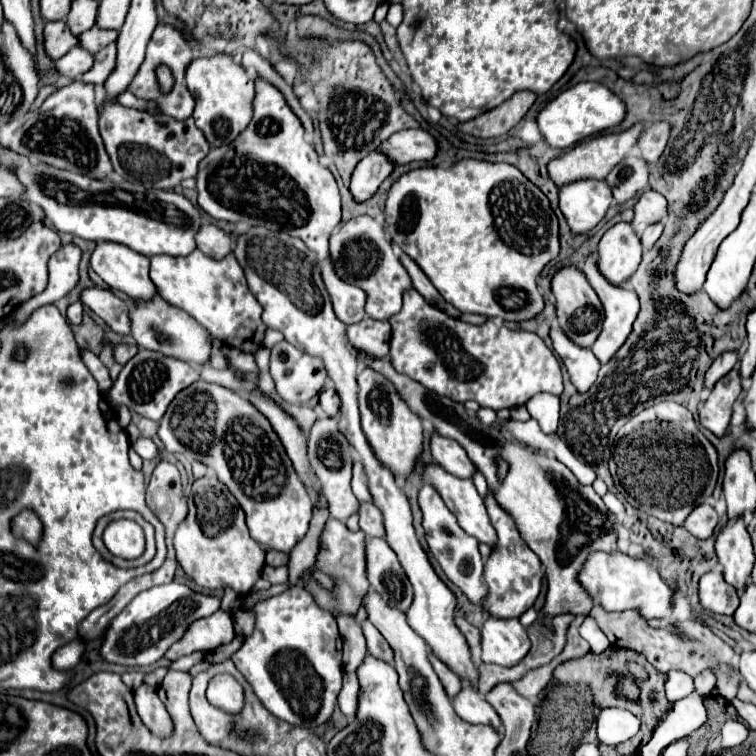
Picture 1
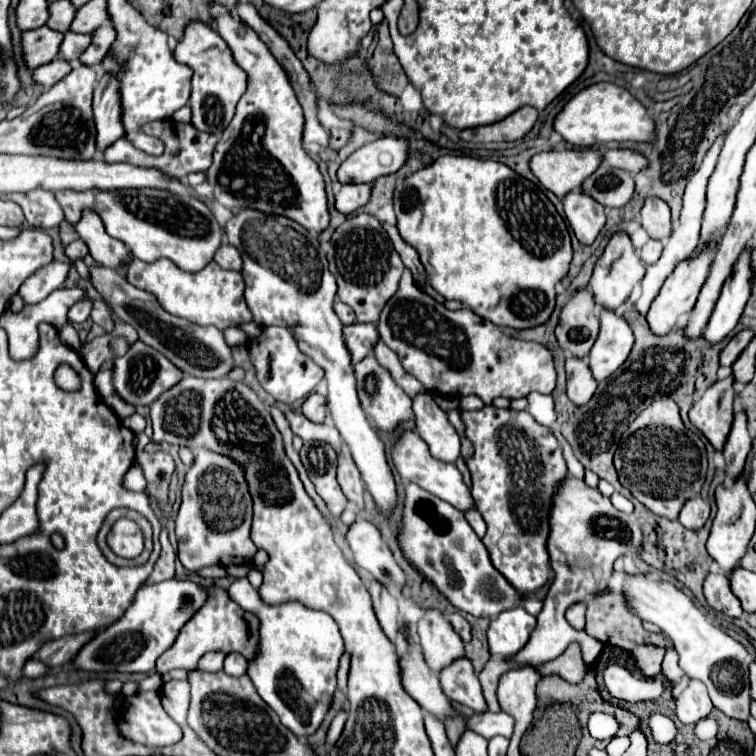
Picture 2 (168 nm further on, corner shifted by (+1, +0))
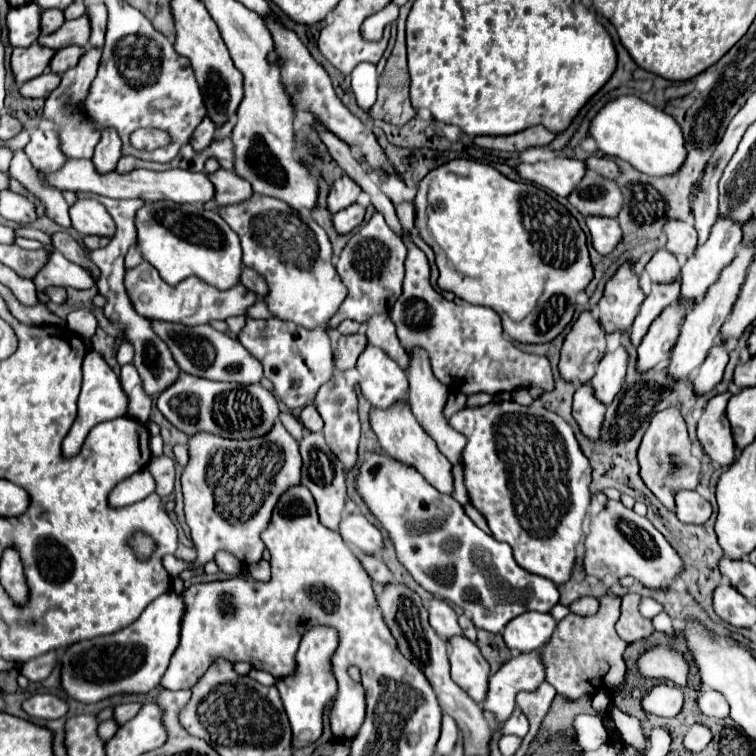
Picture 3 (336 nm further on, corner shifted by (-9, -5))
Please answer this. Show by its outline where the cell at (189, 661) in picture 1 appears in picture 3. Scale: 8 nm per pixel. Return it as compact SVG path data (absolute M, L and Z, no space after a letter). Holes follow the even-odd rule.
M122 703L122 705L116 705L114 717L116 717L118 725L124 725L126 721L130 721L138 713L140 707L142 707L142 703Z

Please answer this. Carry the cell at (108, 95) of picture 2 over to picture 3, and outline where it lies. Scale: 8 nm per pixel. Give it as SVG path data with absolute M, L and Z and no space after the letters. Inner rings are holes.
M112 127L102 129L102 137L96 145L96 153L92 157L96 169L100 173L110 173L116 169L118 159L122 157L122 141Z

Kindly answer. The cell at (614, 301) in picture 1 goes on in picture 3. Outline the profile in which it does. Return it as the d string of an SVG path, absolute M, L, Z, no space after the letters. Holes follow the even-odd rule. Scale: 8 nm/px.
M618 347L616 351L604 355L604 359L600 361L596 375L592 377L590 385L594 387L596 397L608 405L612 403L612 399L616 397L616 393L622 387L624 375L626 375L626 367L628 367L628 351L624 347Z

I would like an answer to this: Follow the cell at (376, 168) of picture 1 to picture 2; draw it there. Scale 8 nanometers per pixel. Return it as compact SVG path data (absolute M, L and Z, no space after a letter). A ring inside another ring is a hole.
M346 184L336 194L336 210L340 214L354 214L370 200L370 184Z

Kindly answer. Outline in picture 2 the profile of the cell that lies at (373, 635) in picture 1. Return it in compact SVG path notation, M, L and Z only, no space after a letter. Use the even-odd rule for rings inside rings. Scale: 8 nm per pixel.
M374 578L368 582L368 592L372 596L374 612L380 620L382 630L394 642L394 638L398 636L398 604L396 604L396 598L392 598L390 592L386 590L386 586L382 586Z

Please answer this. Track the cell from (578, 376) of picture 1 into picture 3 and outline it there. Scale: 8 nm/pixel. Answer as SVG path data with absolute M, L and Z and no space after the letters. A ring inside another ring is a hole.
M588 383L578 385L574 393L574 405L572 405L572 415L576 423L580 425L582 433L588 435L590 439L596 439L600 435L600 423L604 419L604 403L600 403L594 395L594 389Z

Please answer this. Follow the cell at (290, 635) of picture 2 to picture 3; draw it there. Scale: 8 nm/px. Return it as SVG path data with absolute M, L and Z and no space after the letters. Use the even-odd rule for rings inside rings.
M324 625L310 627L300 641L294 673L276 679L276 689L280 691L284 711L292 725L292 747L294 749L306 747L322 735L324 707L332 701L332 697L338 691L338 683L332 673L332 655L336 653L336 649L338 649L338 633L334 627L324 627Z

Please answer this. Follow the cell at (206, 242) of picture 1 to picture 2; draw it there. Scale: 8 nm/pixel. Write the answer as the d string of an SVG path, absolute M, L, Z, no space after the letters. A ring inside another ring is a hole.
M224 242L224 244L218 248L214 260L216 260L216 262L220 264L220 268L224 268L224 270L236 270L236 272L242 270L242 258L240 258L238 250L236 250L234 246L230 246L228 242Z

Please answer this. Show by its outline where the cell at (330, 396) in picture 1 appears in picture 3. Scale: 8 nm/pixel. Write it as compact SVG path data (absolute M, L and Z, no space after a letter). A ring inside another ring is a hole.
M314 405L304 407L302 413L300 413L300 419L302 419L302 425L308 431L322 431L322 427L324 427L324 423L322 423L322 419L320 419L320 415L318 415L318 411L316 411Z

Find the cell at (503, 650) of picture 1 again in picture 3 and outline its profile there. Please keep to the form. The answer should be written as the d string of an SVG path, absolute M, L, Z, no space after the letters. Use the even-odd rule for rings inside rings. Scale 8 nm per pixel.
M524 613L506 625L502 637L510 651L530 653L548 643L554 629L556 621L550 613Z

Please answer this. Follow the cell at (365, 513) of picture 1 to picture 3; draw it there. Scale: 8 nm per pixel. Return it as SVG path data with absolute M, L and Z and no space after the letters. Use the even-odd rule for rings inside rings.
M334 375L324 387L320 387L314 405L318 409L318 413L324 419L324 437L328 447L332 449L332 453L344 463L346 471L354 471L358 467L358 441L360 441L360 421L358 421L358 399L354 389L346 383L346 379L342 375Z

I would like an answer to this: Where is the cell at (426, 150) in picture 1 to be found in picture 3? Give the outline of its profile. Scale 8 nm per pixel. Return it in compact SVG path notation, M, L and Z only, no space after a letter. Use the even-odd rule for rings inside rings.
M342 175L332 185L332 189L328 193L328 209L330 209L330 213L338 213L340 209L356 203L360 193L362 193L360 185L354 179L350 179L348 175Z

